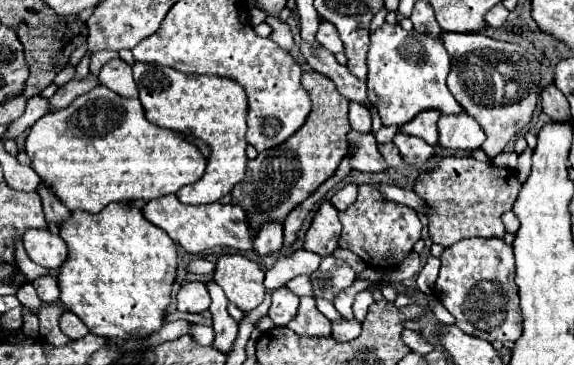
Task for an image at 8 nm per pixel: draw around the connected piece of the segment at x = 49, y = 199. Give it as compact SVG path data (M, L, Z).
M43 183L37 187L37 193L41 195L43 201L43 211L45 211L45 219L49 223L61 223L69 217L69 209L59 201L59 197L55 193L51 193L49 187L45 187Z

